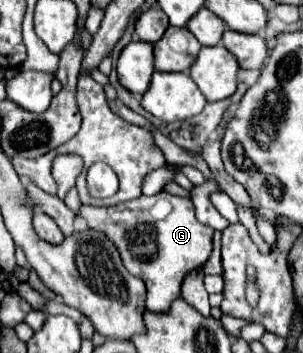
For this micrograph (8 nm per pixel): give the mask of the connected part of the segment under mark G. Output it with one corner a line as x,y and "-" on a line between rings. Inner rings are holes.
166,191
154,197
142,195
114,207
80,207
78,213
88,221
88,227
106,233
116,243
126,269
146,283
146,309
150,313
168,311
172,301
180,297
184,277
190,271
200,269
212,253
214,229
196,219
190,199
170,195
-
158,199
168,199
172,203
172,211
164,219
154,219
150,215
150,207

